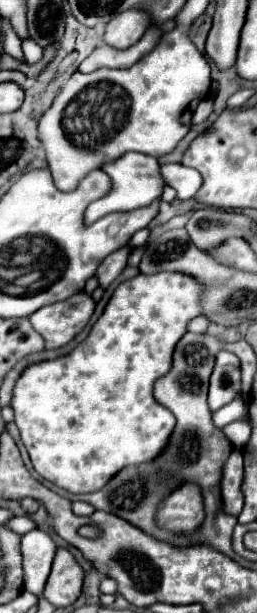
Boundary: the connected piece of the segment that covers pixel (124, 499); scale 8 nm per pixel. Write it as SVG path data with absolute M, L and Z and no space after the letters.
M185 335L177 347L175 347L175 353L173 353L173 369L155 383L155 399L165 405L167 409L171 409L171 413L175 415L177 419L177 425L173 429L173 435L169 439L169 447L163 451L161 457L153 459L153 463L143 463L141 467L125 467L125 471L113 475L113 479L101 489L101 491L95 491L95 493L85 493L85 495L77 495L77 493L69 493L45 479L41 479L41 483L45 483L51 491L55 491L57 495L61 497L67 497L69 501L87 501L91 503L95 509L103 509L103 511L109 511L109 513L115 513L123 519L127 519L129 523L141 527L143 531L149 533L149 529L153 529L153 533L159 531L159 525L155 523L155 509L157 505L169 497L177 487L181 487L181 483L195 483L199 489L201 489L201 495L203 495L203 507L205 507L205 521L201 523L201 527L197 531L193 531L191 539L197 541L197 543L209 543L213 545L217 551L225 553L227 557L231 557L233 561L239 561L241 557L233 551L231 547L231 535L233 535L233 527L237 525L237 517L233 515L227 515L223 511L223 505L221 505L221 497L219 497L219 477L221 477L221 465L223 461L229 457L229 453L233 451L233 445L229 443L229 439L223 435L221 429L217 429L211 421L211 411L207 407L207 387L209 387L209 373L213 369L213 361L215 361L215 355L219 351L227 349L227 343L215 339L213 335Z

